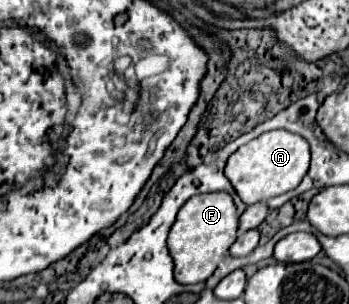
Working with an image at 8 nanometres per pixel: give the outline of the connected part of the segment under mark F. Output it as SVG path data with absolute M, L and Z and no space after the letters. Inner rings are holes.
M210 192L210 194L198 194L192 196L178 212L176 222L170 228L168 234L168 250L170 256L174 260L174 278L178 284L196 284L196 282L204 282L206 278L212 276L212 272L216 270L218 262L228 254L228 248L234 244L236 240L236 230L238 230L238 212L236 206L232 202L232 198L226 192Z

